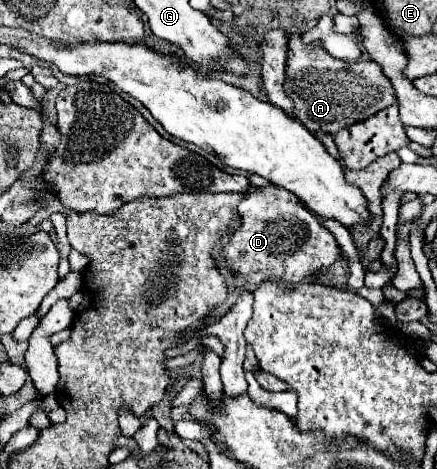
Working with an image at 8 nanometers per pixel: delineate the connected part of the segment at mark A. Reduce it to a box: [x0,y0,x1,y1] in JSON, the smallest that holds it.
[285,32,397,134]

